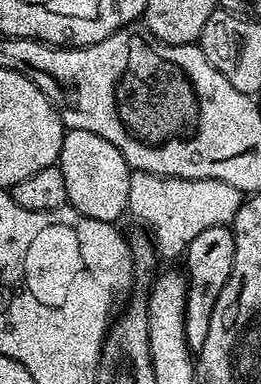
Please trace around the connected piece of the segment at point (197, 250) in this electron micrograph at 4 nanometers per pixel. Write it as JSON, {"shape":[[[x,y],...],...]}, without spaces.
{"shape":[[[230,225],[208,227],[208,231],[200,231],[192,243],[186,245],[184,254],[184,272],[186,275],[186,338],[191,350],[204,347],[204,339],[208,336],[208,326],[212,323],[212,307],[216,307],[216,299],[220,299],[220,291],[224,291],[224,283],[228,283],[228,275],[232,275],[232,259],[236,251],[234,230]]]}

